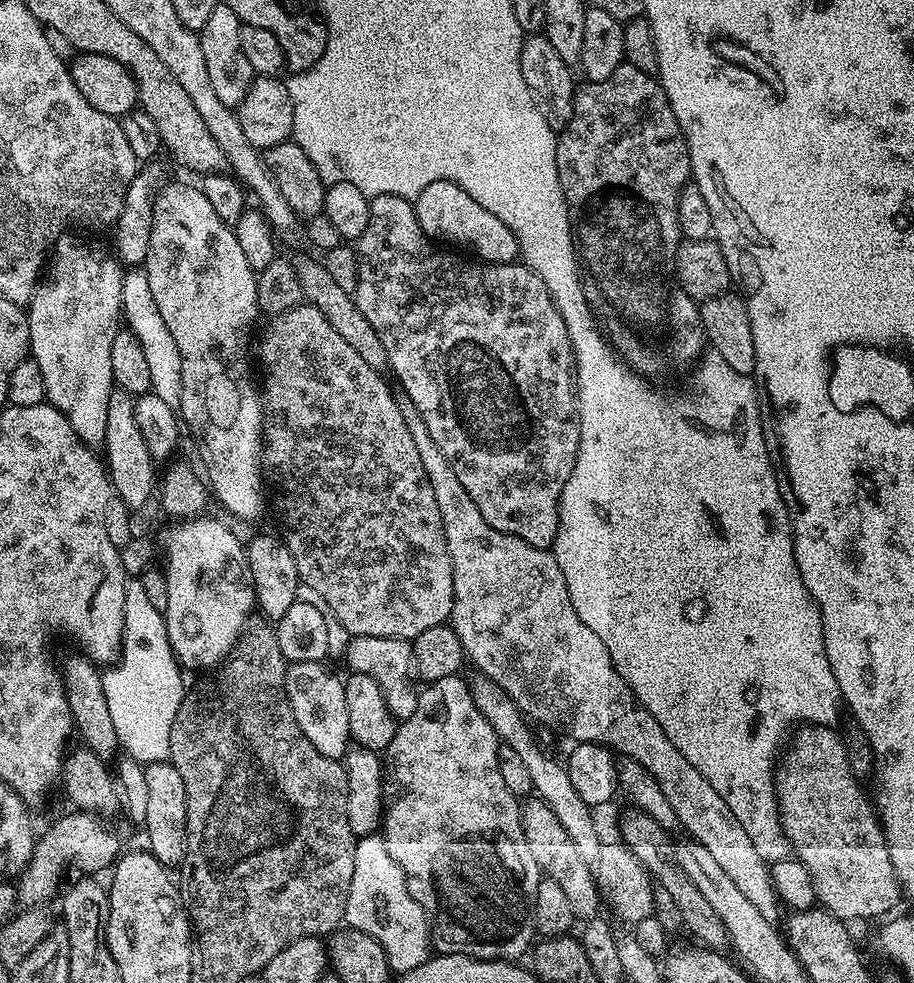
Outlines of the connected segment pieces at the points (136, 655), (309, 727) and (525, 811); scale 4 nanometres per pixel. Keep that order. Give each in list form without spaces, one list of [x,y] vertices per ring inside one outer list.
[[[129,579],[124,585],[124,637],[120,647],[120,659],[103,669],[102,690],[106,690],[106,703],[110,706],[110,718],[114,721],[114,734],[118,734],[120,748],[143,766],[169,759],[170,728],[178,714],[180,703],[184,701],[186,691],[185,673],[172,652],[168,625],[165,613],[154,610],[140,579]]]
[[[315,660],[314,662],[298,662],[297,664],[289,663],[286,670],[284,689],[290,702],[290,710],[294,710],[294,722],[298,722],[298,726],[302,729],[302,734],[306,734],[306,738],[310,738],[310,743],[314,745],[314,750],[318,750],[318,754],[326,754],[326,758],[330,758],[331,760],[343,761],[348,748],[350,749],[350,741],[352,739],[352,735],[350,734],[350,714],[346,711],[346,690],[344,689],[344,680],[341,677],[336,677],[326,665],[327,663],[319,660]]]
[[[528,798],[520,809],[520,821],[526,834],[526,846],[530,846],[530,854],[534,854],[534,862],[538,862],[541,873],[547,879],[558,882],[566,899],[570,902],[570,910],[574,910],[577,921],[595,920],[601,915],[602,893],[596,882],[593,865],[578,854],[574,842],[570,842],[570,834],[558,822],[558,814],[550,810],[550,806],[539,798]]]

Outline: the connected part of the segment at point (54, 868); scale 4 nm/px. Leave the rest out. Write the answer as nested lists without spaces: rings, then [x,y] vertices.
[[[83,810],[69,813],[69,816],[54,821],[52,828],[37,835],[30,862],[18,876],[18,900],[21,905],[44,906],[47,900],[55,901],[65,883],[64,871],[71,864],[81,864],[88,871],[85,873],[100,874],[96,872],[106,866],[108,868],[121,855],[119,834],[110,825],[103,824],[99,815]]]

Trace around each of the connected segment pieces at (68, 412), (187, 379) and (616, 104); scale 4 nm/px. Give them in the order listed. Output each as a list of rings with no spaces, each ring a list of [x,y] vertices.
[[[67,240],[55,245],[54,255],[46,268],[47,278],[41,279],[36,285],[36,292],[26,305],[30,356],[42,369],[42,378],[46,378],[47,403],[53,404],[65,416],[70,426],[74,426],[74,434],[78,434],[84,444],[100,446],[106,434],[106,410],[114,387],[110,370],[110,346],[118,331],[116,320],[118,324],[122,316],[120,303],[125,269],[115,255],[107,256],[88,244]]]
[[[165,183],[156,194],[156,199],[152,202],[152,229],[150,230],[150,246],[142,265],[144,273],[148,275],[150,282],[150,294],[154,294],[154,306],[158,306],[158,314],[162,314],[162,322],[166,322],[166,330],[174,337],[174,342],[178,345],[178,354],[182,354],[182,398],[178,409],[179,419],[183,427],[192,431],[192,436],[196,439],[196,444],[200,447],[200,460],[204,463],[203,471],[206,473],[207,483],[210,485],[211,495],[229,512],[232,516],[237,516],[240,520],[256,520],[264,512],[264,496],[260,493],[260,476],[262,480],[262,441],[264,439],[264,401],[261,389],[258,387],[258,380],[252,377],[252,364],[248,361],[248,335],[252,332],[252,327],[256,324],[256,316],[261,315],[258,306],[258,286],[256,277],[258,273],[246,262],[246,257],[242,254],[242,246],[238,246],[233,225],[222,222],[218,214],[214,214],[214,209],[210,207],[210,201],[206,194],[198,186],[192,188],[188,184]]]
[[[625,62],[618,66],[618,70],[614,70],[614,74],[610,74],[610,78],[602,78],[602,82],[590,80],[581,83],[576,89],[574,110],[568,127],[559,133],[556,141],[556,161],[558,162],[558,178],[568,203],[568,218],[572,221],[572,238],[576,242],[576,254],[584,281],[584,293],[588,304],[602,325],[604,335],[608,337],[608,343],[615,348],[617,356],[633,372],[645,378],[651,377],[651,372],[660,372],[663,368],[680,368],[683,364],[695,365],[706,348],[704,327],[700,321],[697,301],[680,287],[674,271],[676,251],[682,243],[678,222],[678,198],[682,194],[684,185],[689,183],[692,167],[684,135],[678,126],[678,118],[674,118],[674,110],[670,110],[670,102],[666,98],[664,87],[660,85],[659,79],[650,74],[642,74],[638,66],[630,66]]]

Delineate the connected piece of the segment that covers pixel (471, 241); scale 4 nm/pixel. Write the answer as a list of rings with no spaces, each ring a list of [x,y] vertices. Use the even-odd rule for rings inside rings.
[[[449,180],[430,182],[430,186],[426,186],[426,190],[422,190],[422,194],[416,196],[414,203],[418,226],[422,226],[429,241],[443,242],[457,249],[465,248],[460,250],[486,264],[517,263],[520,256],[520,243],[510,230],[510,226],[494,218],[494,214],[490,214],[486,206],[478,206],[478,202],[474,202],[474,198],[470,198],[470,194],[466,194],[466,190],[462,190],[454,182]]]

